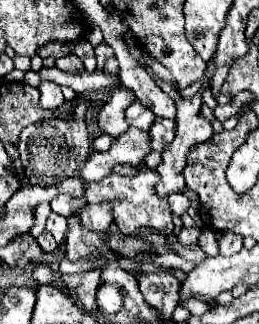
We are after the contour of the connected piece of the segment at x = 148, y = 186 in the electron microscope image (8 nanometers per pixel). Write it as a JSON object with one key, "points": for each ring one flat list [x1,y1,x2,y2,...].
{"points":[[140,171,140,175,136,175,136,179,120,179,120,175,108,175,98,183,92,183,92,187,88,187,88,203,110,203,112,211,114,211,114,223,118,227,118,231,124,231,124,235,132,235,136,233,140,227,150,227,150,229,158,229,162,233,172,233,174,223,172,223,172,213,168,207,166,199,160,199,154,191,154,185,158,183,160,175,156,175,156,171]]}

